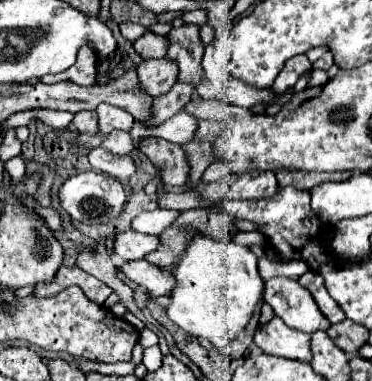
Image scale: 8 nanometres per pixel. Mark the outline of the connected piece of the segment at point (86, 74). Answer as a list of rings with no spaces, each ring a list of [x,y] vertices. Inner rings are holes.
[[[82,47],[78,51],[76,63],[58,74],[45,75],[40,78],[42,83],[58,83],[72,81],[78,85],[94,85],[96,83],[96,53],[90,47]]]

